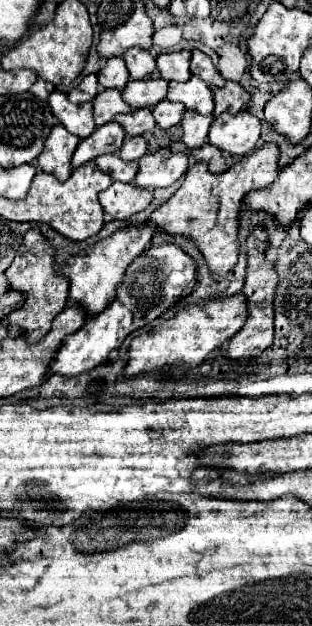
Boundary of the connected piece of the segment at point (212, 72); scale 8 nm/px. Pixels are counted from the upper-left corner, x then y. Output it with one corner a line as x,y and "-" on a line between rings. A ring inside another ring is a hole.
199,49
191,51
191,73
195,77
203,79
207,85
215,85
215,87
225,85
225,79
221,77
221,73
213,65
213,61
205,53
201,53

